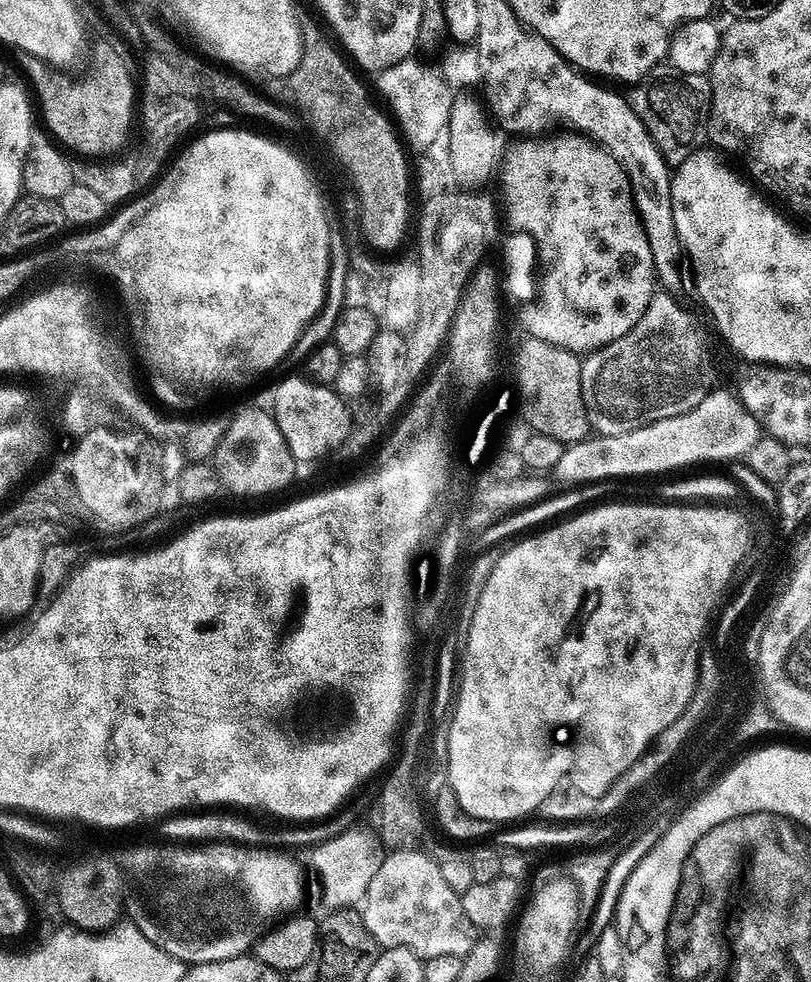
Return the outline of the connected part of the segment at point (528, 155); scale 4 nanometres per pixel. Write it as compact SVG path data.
M574 134L578 136L540 136L537 140L522 140L526 138L520 138L517 144L509 143L507 147L503 150L502 159L498 164L498 178L500 176L500 200L504 203L504 210L502 206L502 216L508 219L508 228L513 232L525 232L526 234L530 234L530 237L533 238L536 243L536 248L539 252L538 260L542 265L542 271L538 276L538 291L535 293L535 297L531 302L525 303L523 305L524 308L520 312L520 324L525 328L525 333L528 336L533 336L534 338L538 338L542 342L550 342L554 346L558 346L559 348L565 348L566 350L570 350L571 352L577 354L587 354L590 352L596 352L602 346L606 346L610 342L614 342L618 338L622 338L622 334L626 334L630 329L635 326L638 322L638 318L642 318L642 314L646 314L646 306L650 306L650 302L652 301L652 297L658 288L658 277L656 275L656 266L654 264L654 258L650 252L650 242L646 240L646 230L642 222L640 221L640 215L636 213L636 203L634 202L634 198L632 197L632 184L628 181L628 175L624 172L624 167L621 166L619 161L612 156L611 152L604 146L604 144L597 142L595 139L589 138L584 134Z

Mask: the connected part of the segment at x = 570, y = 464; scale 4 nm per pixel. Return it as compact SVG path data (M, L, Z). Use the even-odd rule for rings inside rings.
M719 388L709 392L702 402L698 402L698 406L694 406L694 410L686 414L662 418L626 434L592 434L567 445L562 458L558 458L551 468L551 475L568 484L564 486L584 486L592 482L588 480L612 480L615 476L652 476L655 472L672 474L676 472L675 468L684 468L699 460L739 461L750 446L754 446L762 429L735 391Z

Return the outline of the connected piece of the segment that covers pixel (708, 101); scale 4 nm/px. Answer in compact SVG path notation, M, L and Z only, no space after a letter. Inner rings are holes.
M657 66L641 80L627 89L628 105L638 114L642 126L650 134L650 138L658 146L669 166L682 163L690 154L694 154L709 139L708 119L712 117L712 87L705 74L686 74L671 66Z

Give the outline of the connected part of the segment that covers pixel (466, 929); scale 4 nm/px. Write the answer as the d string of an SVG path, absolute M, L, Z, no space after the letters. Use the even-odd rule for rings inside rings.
M393 849L381 859L362 902L362 915L364 925L379 947L408 948L421 960L445 954L462 958L476 945L480 936L480 930L470 922L462 908L460 895L446 883L439 861L423 856L418 850L408 852L404 849Z

